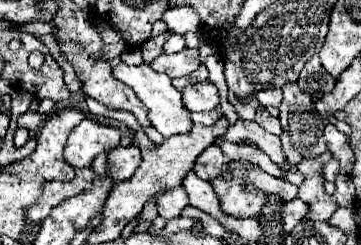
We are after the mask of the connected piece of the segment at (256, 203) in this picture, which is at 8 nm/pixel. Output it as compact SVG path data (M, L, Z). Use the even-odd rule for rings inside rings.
M246 160L228 162L228 170L222 176L210 180L214 192L220 198L220 208L226 216L252 218L260 216L262 208L268 204L268 194L262 190L244 190L244 176L250 168Z

